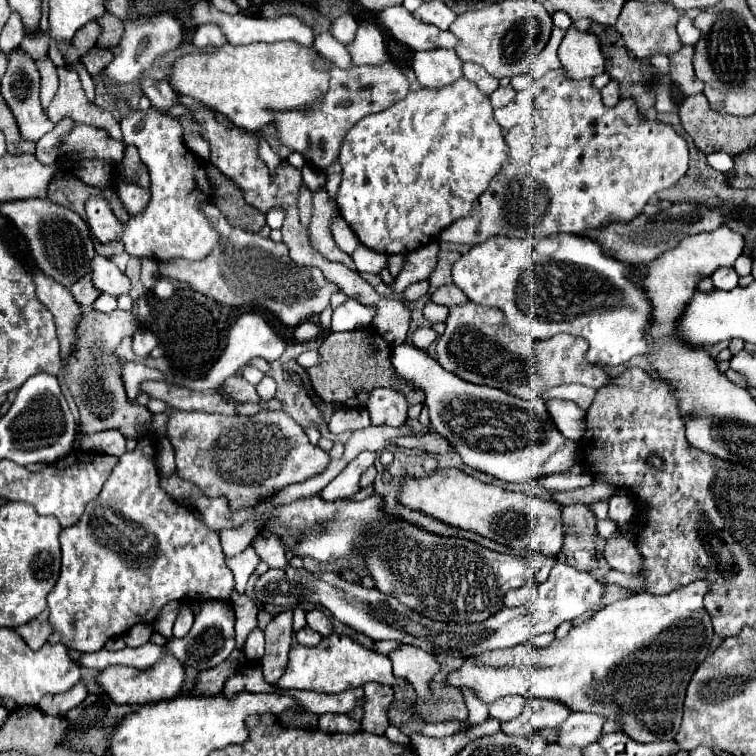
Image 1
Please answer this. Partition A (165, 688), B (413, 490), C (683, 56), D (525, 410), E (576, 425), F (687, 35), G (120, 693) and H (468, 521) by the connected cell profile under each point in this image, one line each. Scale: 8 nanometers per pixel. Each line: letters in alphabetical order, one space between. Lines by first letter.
A G
B H
C
D
E
F

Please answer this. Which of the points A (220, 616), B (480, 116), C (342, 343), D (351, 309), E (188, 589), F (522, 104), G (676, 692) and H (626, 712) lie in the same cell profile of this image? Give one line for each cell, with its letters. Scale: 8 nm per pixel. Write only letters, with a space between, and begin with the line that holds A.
A
B
C
D
E
F
G H

